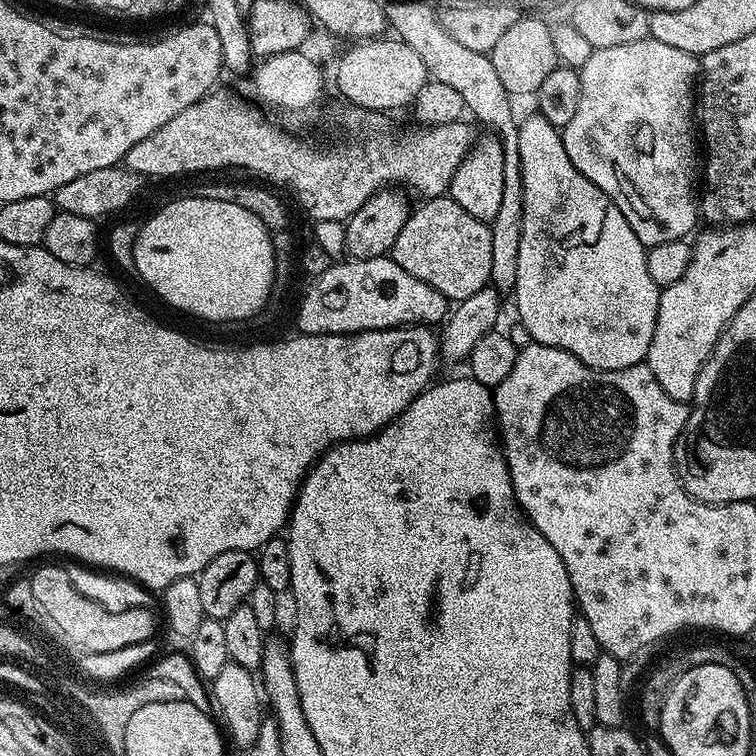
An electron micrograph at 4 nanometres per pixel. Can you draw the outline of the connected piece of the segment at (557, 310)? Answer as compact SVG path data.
M532 114L519 121L517 132L524 217L514 295L516 312L525 330L535 343L566 350L599 372L626 370L626 366L645 363L662 291L646 270L645 244L636 237L616 203L570 162L561 129L550 126L539 114Z

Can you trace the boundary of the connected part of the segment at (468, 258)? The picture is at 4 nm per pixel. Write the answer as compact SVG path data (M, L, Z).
M451 195L436 196L433 200L425 202L421 208L413 207L408 214L408 221L402 230L398 233L398 238L395 239L390 255L394 262L398 262L398 266L402 266L402 270L406 270L406 274L414 274L414 278L418 278L422 282L426 282L426 286L434 286L434 290L438 290L444 296L447 296L449 301L459 302L470 298L470 294L478 294L478 290L489 287L491 278L491 230L485 221L474 218L474 214L466 214L466 210L462 210L462 206L458 206L458 202L454 202Z

